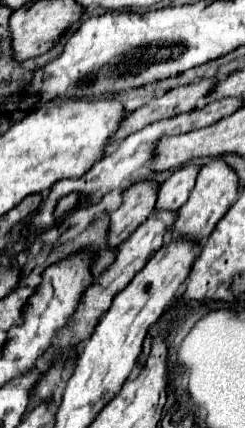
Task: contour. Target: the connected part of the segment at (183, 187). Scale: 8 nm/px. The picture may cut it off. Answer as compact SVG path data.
M188 164L184 168L176 170L162 184L156 208L160 208L160 210L178 210L188 200L192 188L196 184L198 172L200 172L200 166L196 166L196 164Z

